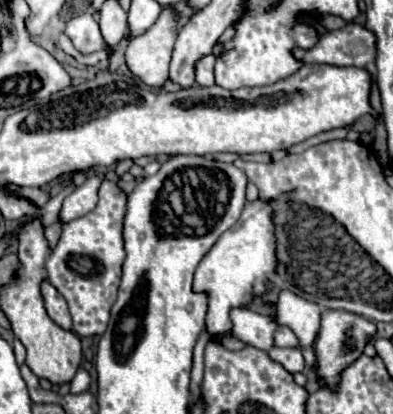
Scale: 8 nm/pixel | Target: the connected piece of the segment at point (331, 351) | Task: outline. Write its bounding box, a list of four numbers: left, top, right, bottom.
[316,311,376,385]

